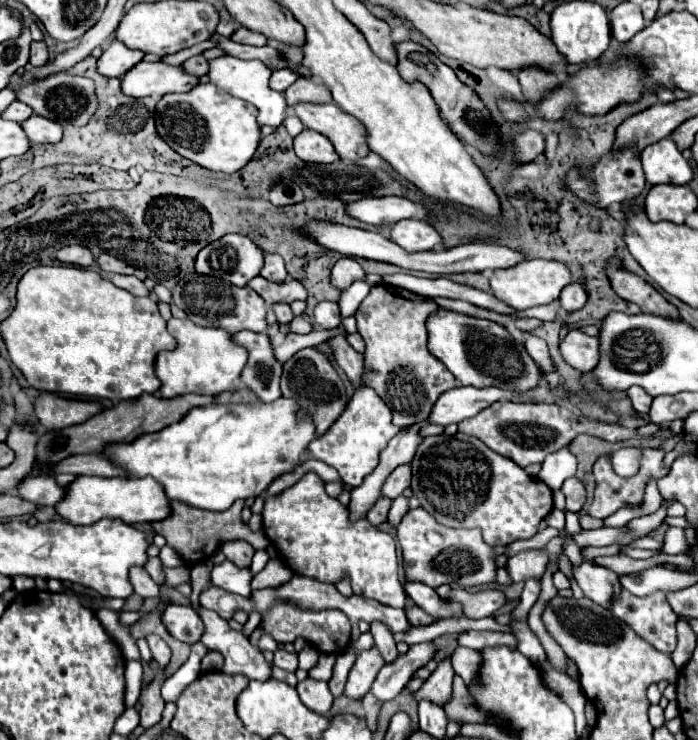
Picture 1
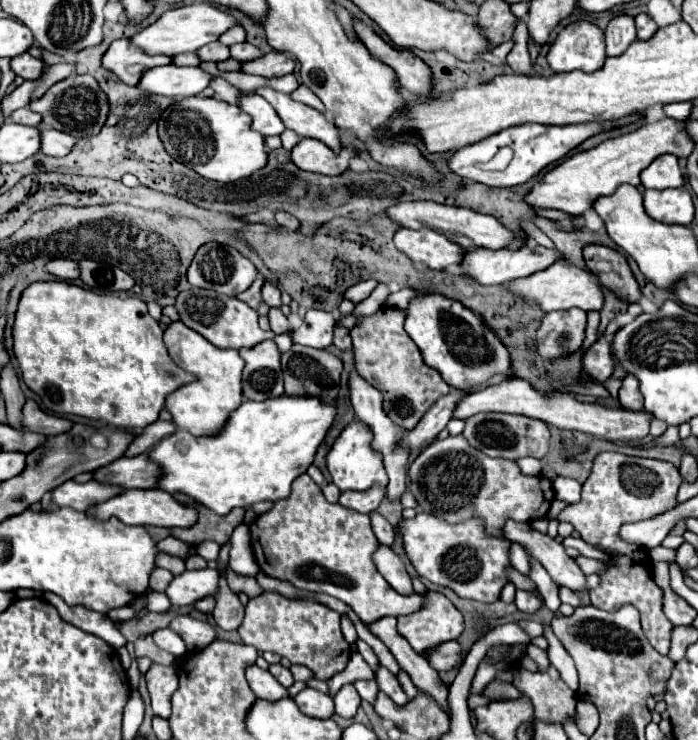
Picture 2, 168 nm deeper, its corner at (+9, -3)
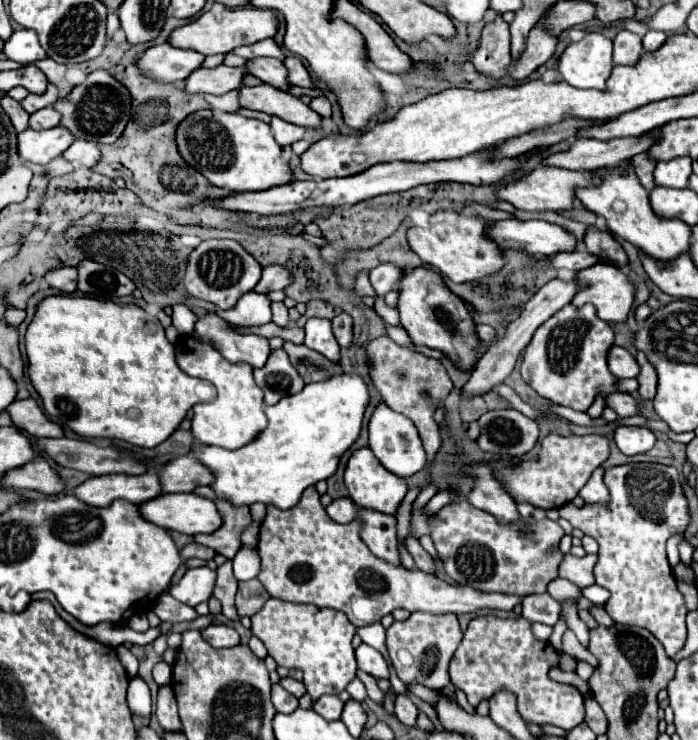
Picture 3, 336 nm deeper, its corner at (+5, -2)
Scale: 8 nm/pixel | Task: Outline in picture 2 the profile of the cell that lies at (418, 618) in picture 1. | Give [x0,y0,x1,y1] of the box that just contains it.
[398,593,464,653]

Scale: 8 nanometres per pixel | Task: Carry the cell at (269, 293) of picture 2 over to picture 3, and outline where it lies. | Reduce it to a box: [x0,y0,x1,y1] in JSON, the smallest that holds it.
[272,302,290,328]

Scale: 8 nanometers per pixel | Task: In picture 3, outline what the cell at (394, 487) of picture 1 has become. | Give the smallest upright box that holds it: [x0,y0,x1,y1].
[326,498,360,524]

